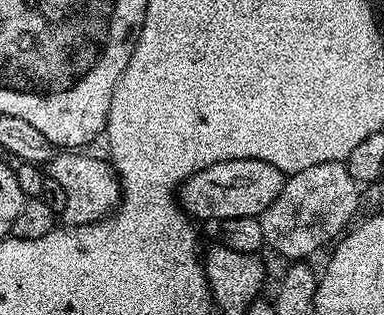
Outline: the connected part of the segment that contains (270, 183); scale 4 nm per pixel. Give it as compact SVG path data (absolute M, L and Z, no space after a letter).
M257 158L230 159L198 171L186 180L177 193L180 206L196 220L257 217L283 191L286 172Z

